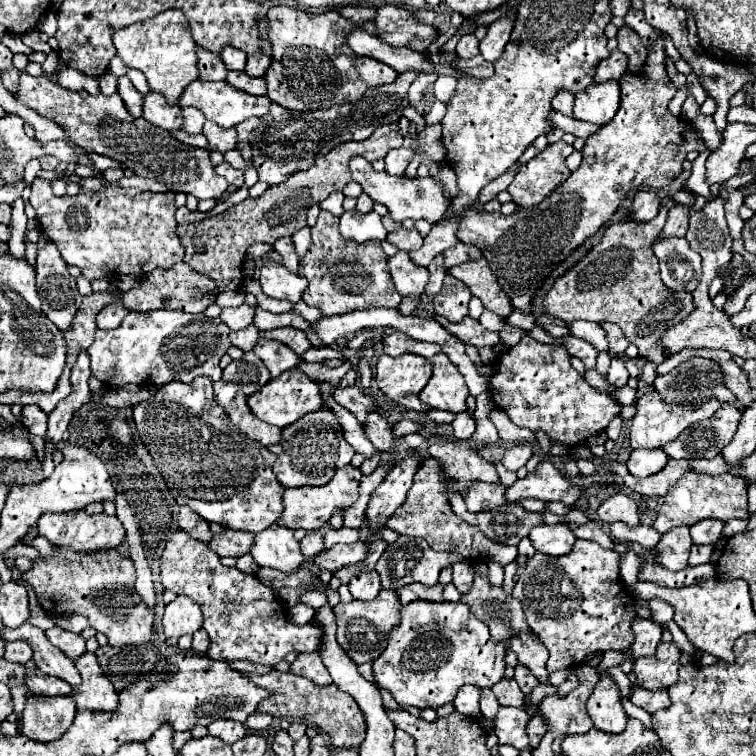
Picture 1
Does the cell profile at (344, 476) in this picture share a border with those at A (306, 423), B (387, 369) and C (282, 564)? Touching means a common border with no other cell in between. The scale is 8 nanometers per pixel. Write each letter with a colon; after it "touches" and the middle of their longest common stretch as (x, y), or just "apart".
A: touches (321, 485)
B: apart
C: touches (284, 527)

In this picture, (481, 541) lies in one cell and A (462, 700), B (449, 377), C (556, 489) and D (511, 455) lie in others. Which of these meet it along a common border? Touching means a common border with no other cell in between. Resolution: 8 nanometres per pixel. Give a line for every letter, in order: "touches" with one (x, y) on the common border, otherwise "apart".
A: apart
B: apart
C: apart
D: apart

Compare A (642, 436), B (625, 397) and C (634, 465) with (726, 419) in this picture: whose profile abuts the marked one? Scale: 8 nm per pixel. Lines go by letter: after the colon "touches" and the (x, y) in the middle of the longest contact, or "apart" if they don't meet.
A: touches (691, 425)
B: apart
C: touches (665, 452)

